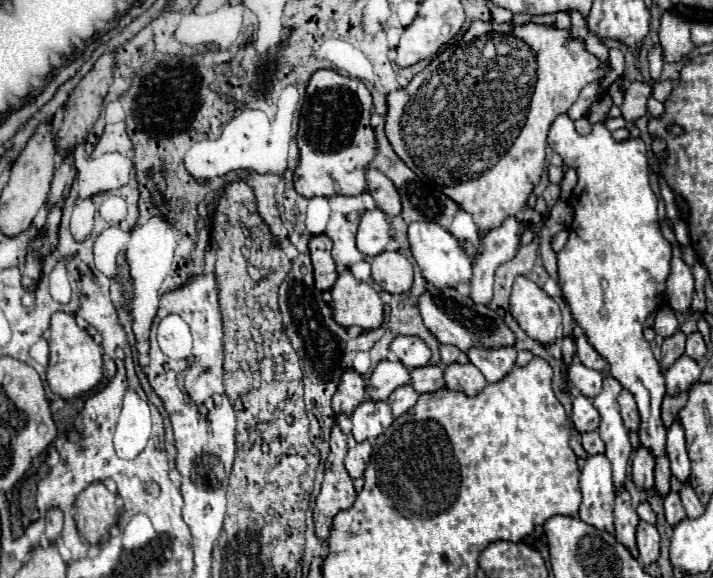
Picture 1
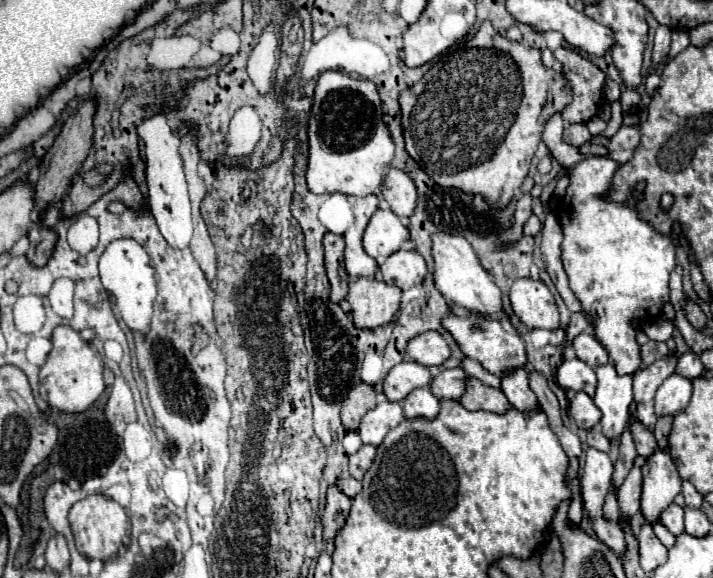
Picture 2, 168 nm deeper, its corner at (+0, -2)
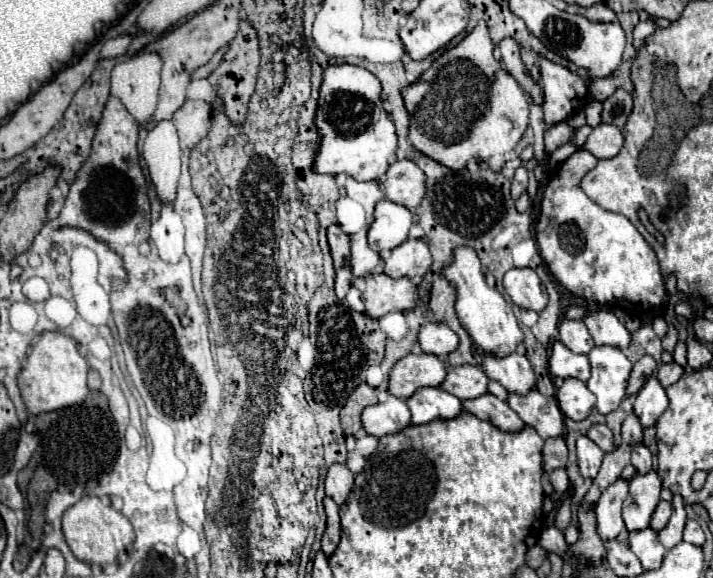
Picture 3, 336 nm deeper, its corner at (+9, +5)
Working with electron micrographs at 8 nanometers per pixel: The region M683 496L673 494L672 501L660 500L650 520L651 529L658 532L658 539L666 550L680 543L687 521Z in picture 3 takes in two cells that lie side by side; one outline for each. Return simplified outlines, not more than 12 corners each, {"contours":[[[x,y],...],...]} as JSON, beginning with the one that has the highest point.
{"contours":[[[673,494],[671,519],[658,532],[666,550],[680,543],[688,519],[683,496]],[[660,500],[649,527],[655,532],[667,526],[672,503]]]}

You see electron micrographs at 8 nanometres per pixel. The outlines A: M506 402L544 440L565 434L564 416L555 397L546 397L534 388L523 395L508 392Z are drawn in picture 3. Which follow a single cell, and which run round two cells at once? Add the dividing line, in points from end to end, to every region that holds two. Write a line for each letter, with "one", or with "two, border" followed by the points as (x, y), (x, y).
A: one

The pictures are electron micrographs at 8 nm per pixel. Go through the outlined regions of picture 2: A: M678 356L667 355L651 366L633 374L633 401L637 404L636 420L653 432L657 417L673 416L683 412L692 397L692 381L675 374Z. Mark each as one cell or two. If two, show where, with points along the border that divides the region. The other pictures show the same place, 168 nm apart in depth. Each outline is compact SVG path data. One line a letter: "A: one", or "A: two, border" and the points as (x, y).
A: two, border (674, 373), (656, 389), (653, 402), (656, 417)

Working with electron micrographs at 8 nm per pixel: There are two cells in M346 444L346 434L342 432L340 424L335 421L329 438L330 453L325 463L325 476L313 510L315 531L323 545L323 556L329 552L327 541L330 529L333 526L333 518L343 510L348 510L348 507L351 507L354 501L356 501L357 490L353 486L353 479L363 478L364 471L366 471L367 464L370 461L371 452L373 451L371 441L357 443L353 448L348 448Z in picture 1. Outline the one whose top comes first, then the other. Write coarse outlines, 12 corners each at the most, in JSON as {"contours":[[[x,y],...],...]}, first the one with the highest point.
{"contours":[[[335,421],[325,476],[313,510],[315,531],[327,541],[333,518],[356,501],[344,465],[346,434]],[[371,441],[347,450],[344,465],[350,478],[363,478]]]}

